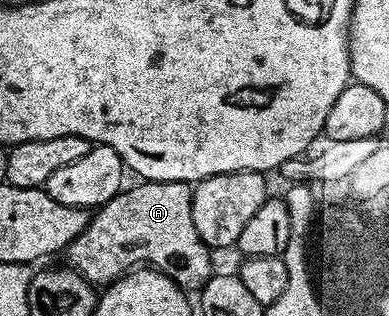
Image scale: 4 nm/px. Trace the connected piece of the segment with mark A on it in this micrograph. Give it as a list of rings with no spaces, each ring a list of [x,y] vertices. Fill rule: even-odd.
[[[147,180],[137,184],[141,185],[122,188],[92,214],[88,227],[73,240],[72,268],[90,285],[108,287],[134,267],[148,263],[158,271],[177,269],[175,280],[182,290],[204,289],[215,266],[209,258],[209,246],[203,243],[199,231],[195,231],[195,219],[191,215],[193,185],[188,181]]]

